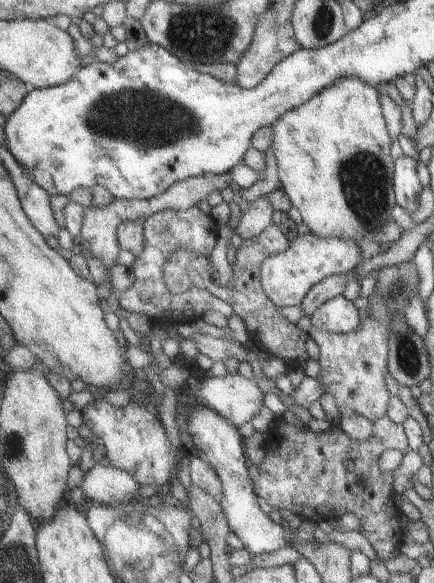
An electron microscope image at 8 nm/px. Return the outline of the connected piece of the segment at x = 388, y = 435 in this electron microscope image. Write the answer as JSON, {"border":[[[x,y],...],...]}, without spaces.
{"border":[[[383,416],[372,422],[373,432],[371,438],[354,440],[344,434],[341,429],[329,430],[329,432],[311,432],[307,428],[295,428],[281,422],[279,418],[270,424],[270,439],[267,444],[267,454],[259,462],[259,476],[252,481],[252,488],[259,500],[263,498],[272,509],[286,509],[294,512],[301,520],[309,519],[309,512],[317,510],[321,514],[321,508],[328,508],[335,516],[350,513],[361,520],[359,533],[369,541],[377,554],[377,558],[383,562],[397,557],[397,550],[403,531],[399,527],[401,512],[391,504],[390,496],[393,493],[393,472],[383,472],[379,468],[380,456],[388,449],[408,451],[408,440],[403,426],[396,424],[387,416]]]}

